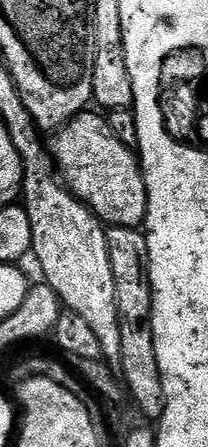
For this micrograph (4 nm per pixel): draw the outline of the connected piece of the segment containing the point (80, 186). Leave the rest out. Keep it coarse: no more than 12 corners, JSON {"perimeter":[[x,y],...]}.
{"perimeter":[[101,112],[49,142],[61,180],[107,226],[141,226],[139,158]]}

